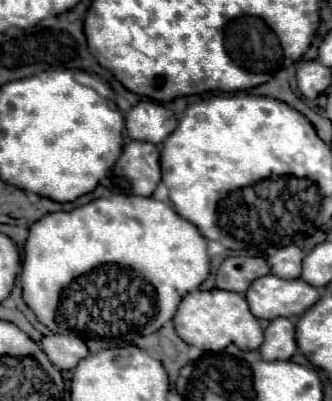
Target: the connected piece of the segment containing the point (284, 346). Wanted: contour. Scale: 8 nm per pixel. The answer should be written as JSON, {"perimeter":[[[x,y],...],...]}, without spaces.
{"perimeter":[[[280,317],[270,321],[264,333],[266,333],[266,339],[260,347],[264,361],[290,359],[296,353],[296,327],[290,319]]]}

